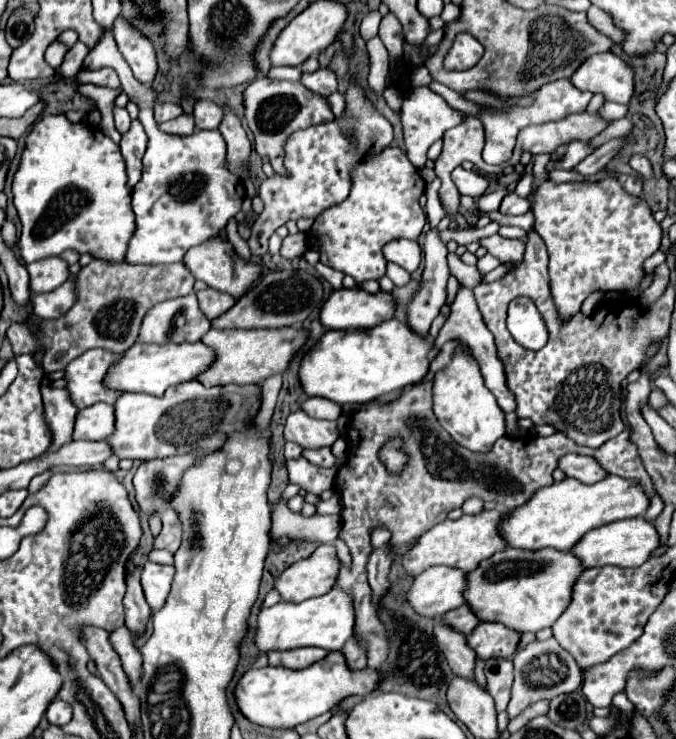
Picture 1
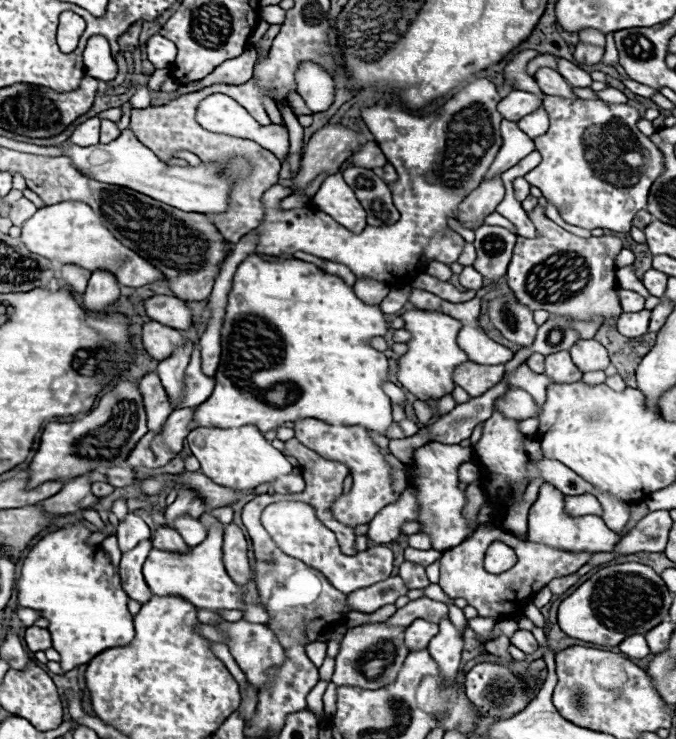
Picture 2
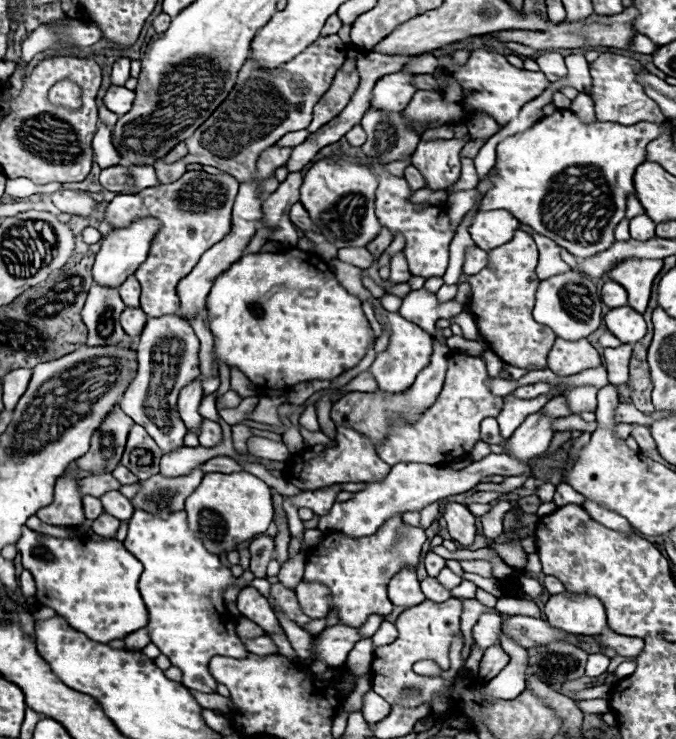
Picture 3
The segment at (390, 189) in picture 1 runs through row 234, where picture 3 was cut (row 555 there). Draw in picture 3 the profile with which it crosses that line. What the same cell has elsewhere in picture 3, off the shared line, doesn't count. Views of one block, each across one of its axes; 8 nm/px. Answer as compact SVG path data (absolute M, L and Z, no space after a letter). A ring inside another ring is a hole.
M402 514L388 518L376 534L364 538L352 538L340 532L326 532L324 540L310 550L304 580L322 582L330 588L332 608L338 608L340 624L362 626L370 614L390 614L392 602L386 596L386 586L390 578L406 566L418 566L422 545L426 542L424 530L404 525ZM413 536L413 541L409 537ZM405 539L405 545L398 543Z

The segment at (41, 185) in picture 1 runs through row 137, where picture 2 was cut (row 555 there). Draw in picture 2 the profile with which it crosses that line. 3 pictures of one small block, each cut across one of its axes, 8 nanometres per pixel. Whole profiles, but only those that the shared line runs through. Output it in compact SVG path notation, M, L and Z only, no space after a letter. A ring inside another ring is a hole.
M64 526L48 536L44 536L36 546L30 548L22 574L18 578L18 604L24 608L38 610L48 622L48 630L52 634L52 646L60 652L60 666L64 672L88 664L96 654L104 652L112 646L126 646L134 638L132 614L128 612L128 596L120 586L120 576L112 568L110 558L102 552L100 546L88 546L86 538L92 532L82 526Z

